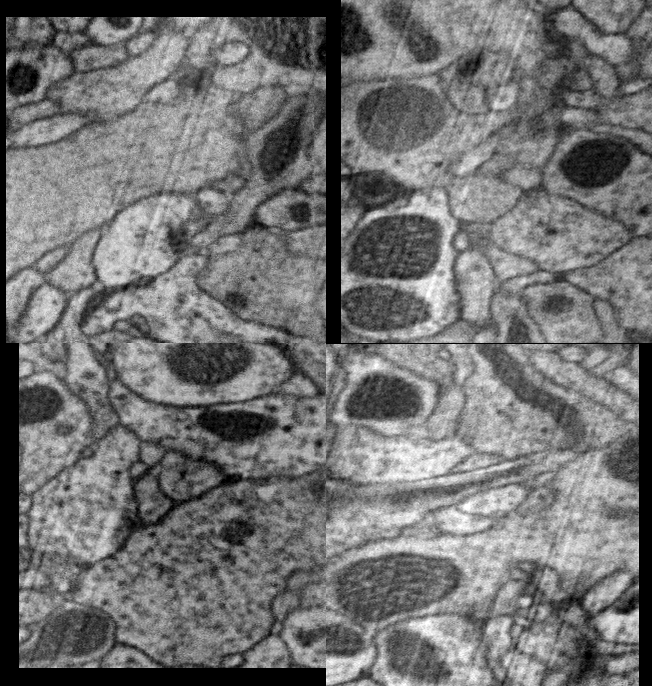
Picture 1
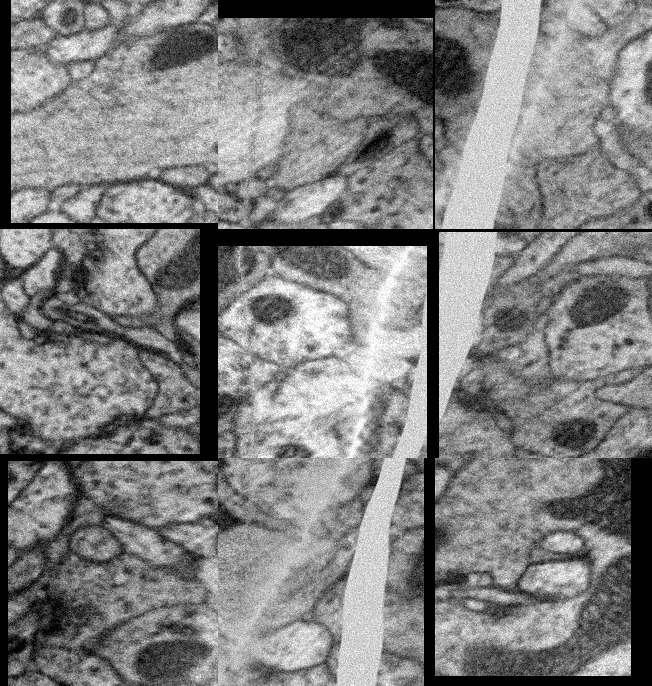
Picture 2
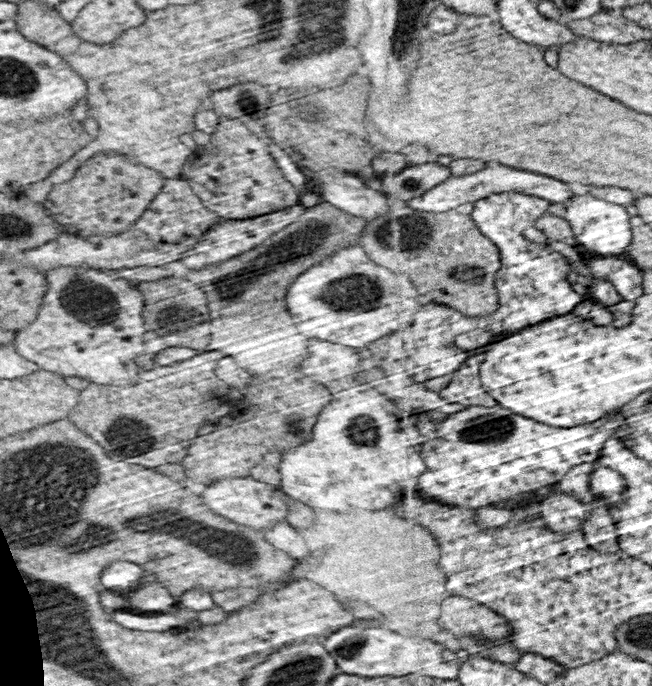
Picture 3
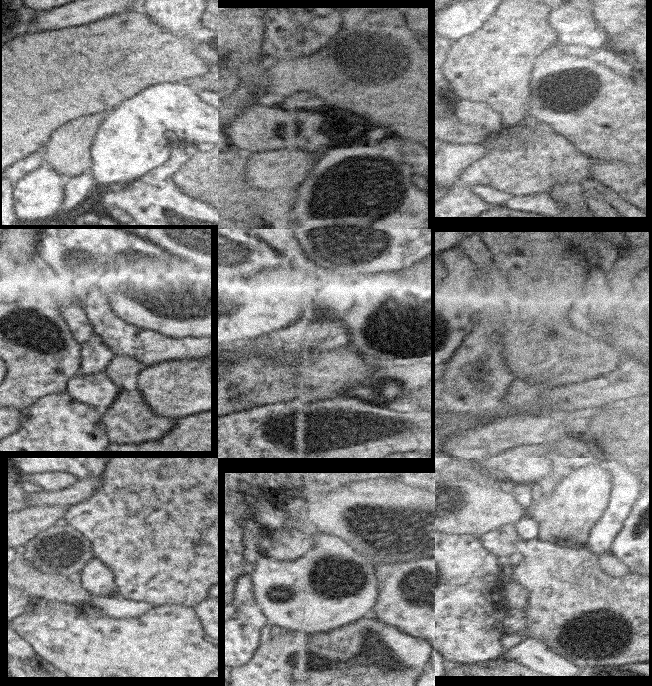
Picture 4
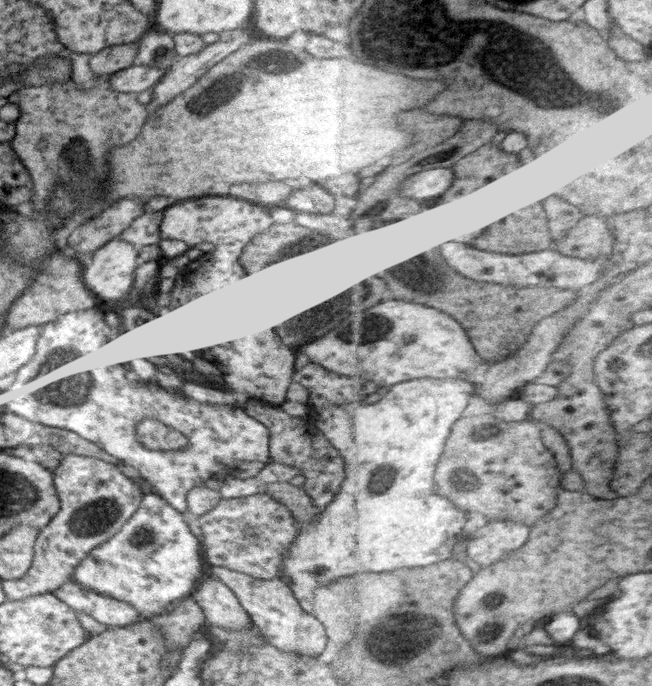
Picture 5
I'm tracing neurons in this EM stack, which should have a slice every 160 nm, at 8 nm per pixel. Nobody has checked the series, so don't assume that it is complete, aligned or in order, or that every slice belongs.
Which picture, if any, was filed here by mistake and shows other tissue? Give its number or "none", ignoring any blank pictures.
none

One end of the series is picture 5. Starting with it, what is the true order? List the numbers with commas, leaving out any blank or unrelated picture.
5, 2, 3, 1, 4

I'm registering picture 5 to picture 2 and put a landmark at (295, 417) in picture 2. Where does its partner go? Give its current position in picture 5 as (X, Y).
(396, 431)

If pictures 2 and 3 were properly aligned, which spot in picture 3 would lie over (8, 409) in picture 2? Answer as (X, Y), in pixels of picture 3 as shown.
(636, 398)

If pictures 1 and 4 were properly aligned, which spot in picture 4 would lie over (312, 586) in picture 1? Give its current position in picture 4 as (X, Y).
(292, 547)

